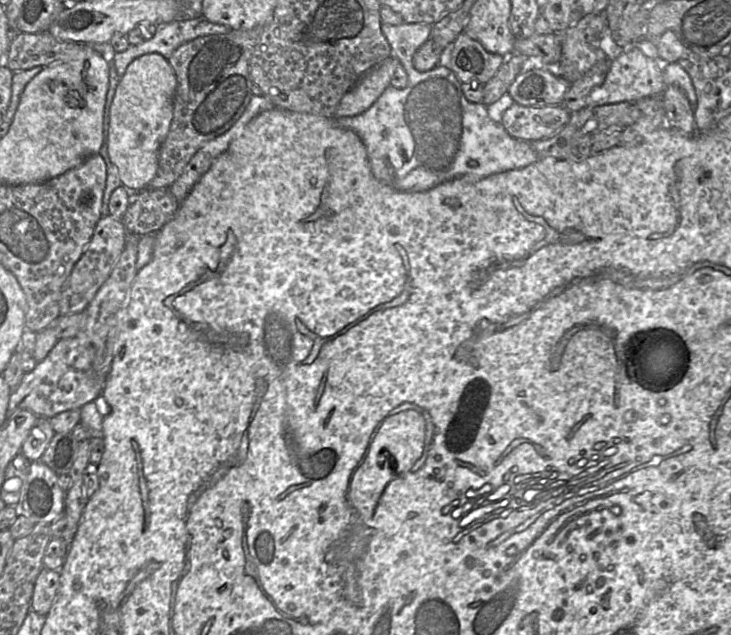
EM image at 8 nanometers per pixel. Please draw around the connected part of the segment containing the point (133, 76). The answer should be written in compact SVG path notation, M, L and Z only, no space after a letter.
M159 53L136 58L119 79L109 112L108 155L129 191L145 189L157 173L160 147L173 119L176 88L175 72Z

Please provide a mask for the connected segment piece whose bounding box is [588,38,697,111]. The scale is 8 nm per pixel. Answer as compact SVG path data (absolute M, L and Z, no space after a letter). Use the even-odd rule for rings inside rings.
M642 38L640 44L622 50L611 61L604 82L591 92L588 106L634 102L648 96L661 95L667 85L676 85L684 92L695 111L697 96L689 74L678 64L661 63L656 57L656 46L652 45L646 38Z

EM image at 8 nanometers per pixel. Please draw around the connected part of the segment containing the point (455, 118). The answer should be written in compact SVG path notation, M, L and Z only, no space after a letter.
M426 23L381 24L382 33L393 56L404 68L408 84L404 88L389 86L365 112L353 117L333 117L337 125L359 135L367 150L374 177L403 192L423 192L464 176L490 176L527 167L539 157L529 141L512 137L501 122L495 122L484 103L472 103L462 90L462 82L447 66L438 65L420 72L413 65L416 51L430 39L432 25Z

